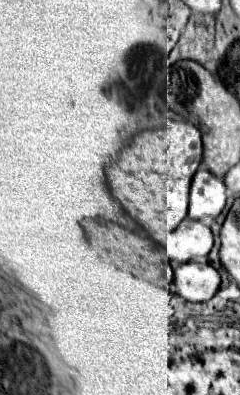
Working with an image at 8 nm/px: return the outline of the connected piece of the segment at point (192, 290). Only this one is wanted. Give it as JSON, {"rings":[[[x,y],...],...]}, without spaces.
{"rings":[[[184,263],[176,269],[178,295],[192,303],[204,303],[212,299],[220,287],[220,273],[210,263]]]}

